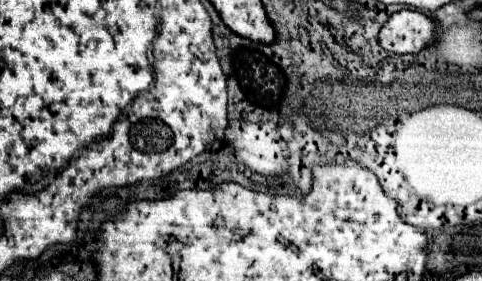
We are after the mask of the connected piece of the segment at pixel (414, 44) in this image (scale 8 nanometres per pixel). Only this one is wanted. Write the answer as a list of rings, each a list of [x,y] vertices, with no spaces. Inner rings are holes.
[[[401,9],[387,19],[377,39],[385,51],[419,53],[433,43],[435,25],[427,15],[415,9]]]

